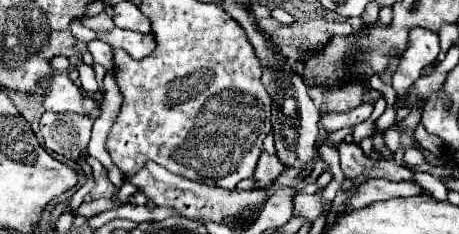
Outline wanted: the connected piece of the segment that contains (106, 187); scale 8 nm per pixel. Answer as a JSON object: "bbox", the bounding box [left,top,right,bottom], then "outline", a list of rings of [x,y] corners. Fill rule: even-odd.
{"bbox":[85,156,117,198],"outline":[[[87,156],[85,160],[87,160],[87,164],[91,166],[91,170],[93,170],[93,178],[95,178],[95,188],[93,188],[91,196],[93,196],[93,198],[101,198],[101,196],[105,196],[105,192],[109,192],[109,198],[111,198],[111,196],[117,192],[117,188],[109,182],[103,164],[101,164],[99,160],[95,160],[93,156]]]}

